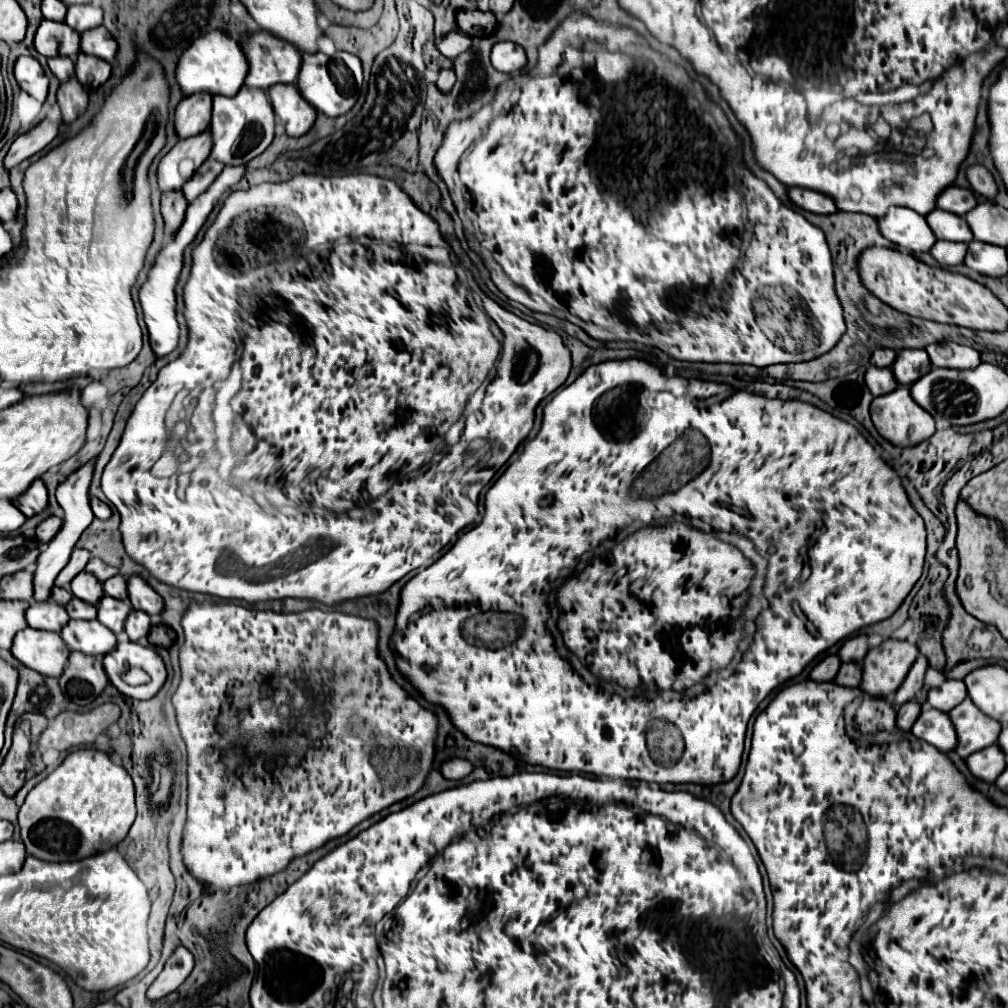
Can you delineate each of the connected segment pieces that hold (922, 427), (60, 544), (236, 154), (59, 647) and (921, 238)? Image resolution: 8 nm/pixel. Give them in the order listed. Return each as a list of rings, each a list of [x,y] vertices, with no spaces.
[[[898,386],[896,390],[874,398],[870,404],[870,414],[872,414],[872,422],[874,422],[876,430],[880,432],[880,436],[884,436],[886,440],[890,440],[896,446],[914,446],[914,444],[930,438],[936,430],[934,418],[912,400],[910,390],[904,386]]]
[[[90,460],[88,464],[84,464],[80,470],[76,470],[72,476],[68,476],[66,482],[62,482],[56,490],[56,500],[64,510],[64,522],[62,528],[58,530],[58,534],[48,542],[48,546],[40,548],[40,556],[38,556],[38,568],[34,572],[34,600],[46,600],[50,596],[50,590],[54,586],[56,576],[60,574],[60,570],[68,564],[72,550],[76,548],[78,538],[82,536],[82,532],[90,526],[90,522],[94,520],[94,514],[90,510],[88,504],[88,486],[90,486],[90,478],[92,478],[92,464],[94,460]]]
[[[242,86],[240,92],[232,98],[214,96],[210,134],[212,134],[212,150],[208,158],[218,160],[226,166],[248,164],[252,158],[262,154],[264,148],[268,148],[274,138],[274,110],[266,92]]]
[[[24,628],[14,638],[12,654],[26,668],[32,668],[42,676],[60,676],[70,650],[56,632]]]
[[[890,206],[882,218],[876,218],[876,222],[880,234],[904,250],[928,252],[936,242],[926,218],[910,208]]]

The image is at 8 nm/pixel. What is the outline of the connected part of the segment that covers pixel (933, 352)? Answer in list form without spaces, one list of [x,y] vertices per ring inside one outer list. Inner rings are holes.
[[[946,340],[946,344],[928,344],[926,352],[934,366],[940,368],[974,368],[980,364],[980,354],[964,344],[956,344]]]

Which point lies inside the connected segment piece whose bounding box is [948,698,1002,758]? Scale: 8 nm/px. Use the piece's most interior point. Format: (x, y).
(975, 731)

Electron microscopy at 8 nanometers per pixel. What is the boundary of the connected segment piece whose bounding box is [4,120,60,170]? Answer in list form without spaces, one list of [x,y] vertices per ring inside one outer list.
[[[42,120],[42,122],[40,122],[38,126],[34,126],[30,132],[18,136],[18,138],[12,142],[12,146],[10,146],[10,150],[8,150],[6,158],[4,158],[6,170],[10,170],[12,166],[18,166],[22,160],[34,156],[34,154],[40,152],[44,146],[48,146],[48,144],[56,138],[58,126],[60,126],[58,122]]]

